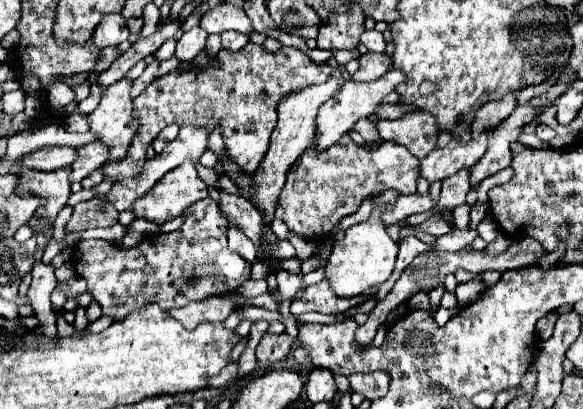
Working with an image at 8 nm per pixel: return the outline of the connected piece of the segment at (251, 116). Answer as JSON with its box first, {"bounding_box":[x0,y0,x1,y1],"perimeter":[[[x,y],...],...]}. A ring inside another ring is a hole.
{"bounding_box":[102,42,332,182],"perimeter":[[[248,42],[238,52],[220,50],[218,58],[222,62],[218,68],[208,66],[174,70],[162,78],[156,78],[138,98],[134,98],[132,116],[138,120],[140,128],[134,134],[124,160],[102,166],[104,176],[114,182],[138,176],[142,172],[148,146],[158,132],[172,122],[178,126],[198,126],[206,132],[220,128],[232,162],[240,168],[240,172],[252,174],[264,158],[270,144],[270,134],[276,128],[278,102],[308,86],[324,84],[332,76],[332,68],[328,64],[316,64],[296,48],[282,48],[272,54],[260,44]]]}

